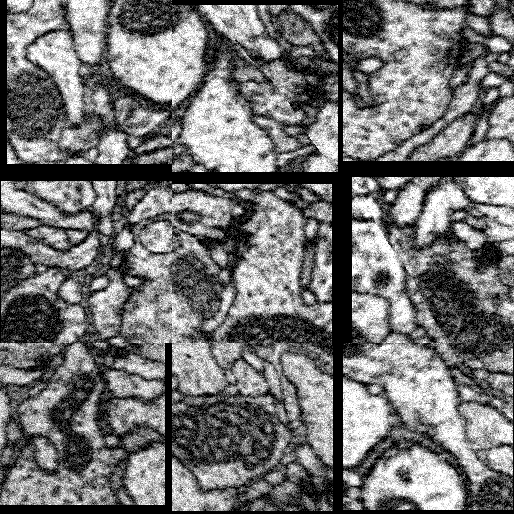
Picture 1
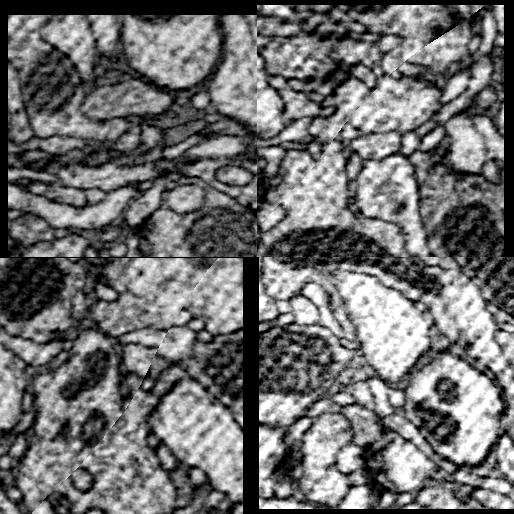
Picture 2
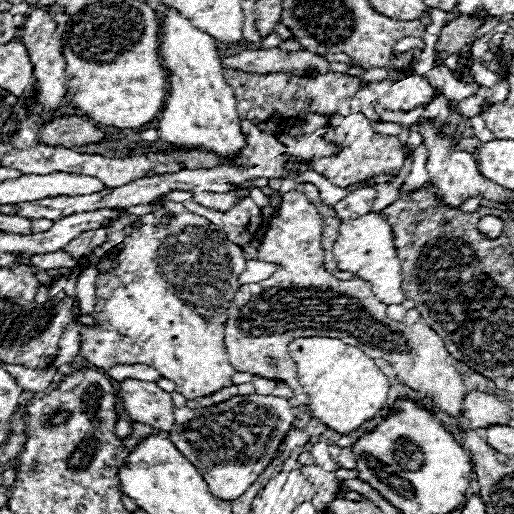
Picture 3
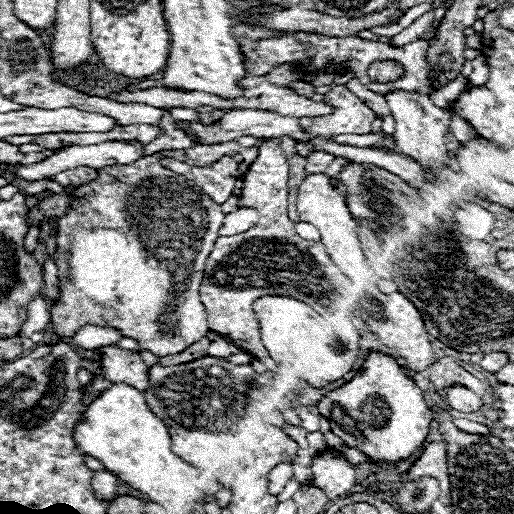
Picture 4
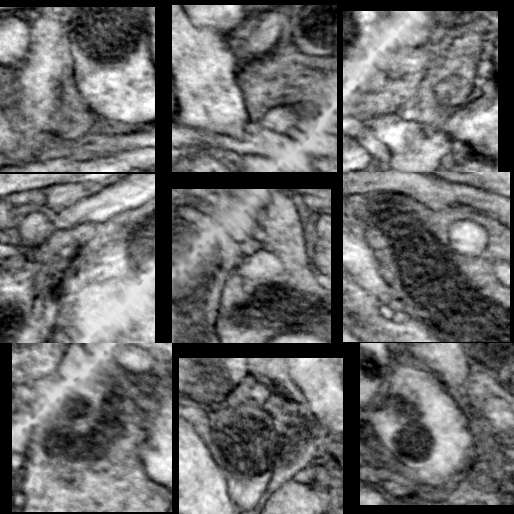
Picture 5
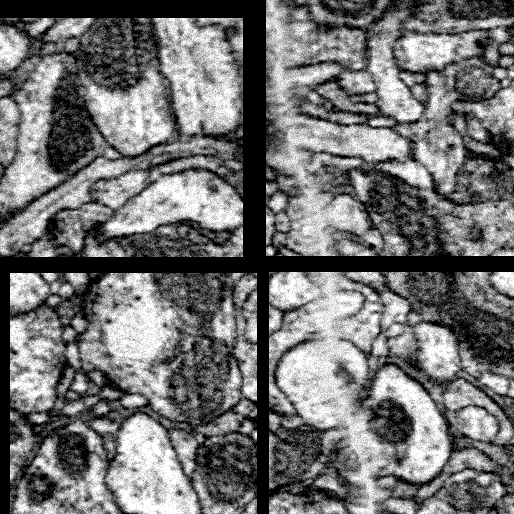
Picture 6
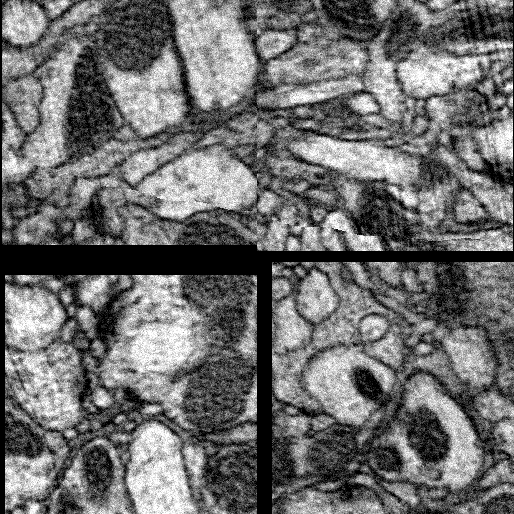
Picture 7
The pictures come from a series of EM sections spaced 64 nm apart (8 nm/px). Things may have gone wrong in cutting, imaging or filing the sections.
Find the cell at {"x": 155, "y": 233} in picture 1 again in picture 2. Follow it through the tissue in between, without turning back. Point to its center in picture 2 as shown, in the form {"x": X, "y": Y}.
{"x": 187, "y": 199}

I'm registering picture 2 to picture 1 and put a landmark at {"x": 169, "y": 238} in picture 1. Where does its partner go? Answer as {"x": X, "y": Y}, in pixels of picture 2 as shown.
{"x": 198, "y": 202}

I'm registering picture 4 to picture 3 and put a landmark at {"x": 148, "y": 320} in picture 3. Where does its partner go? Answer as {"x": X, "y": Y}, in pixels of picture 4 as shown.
{"x": 119, "y": 276}

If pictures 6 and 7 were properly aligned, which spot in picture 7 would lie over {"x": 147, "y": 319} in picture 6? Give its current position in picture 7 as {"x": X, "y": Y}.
{"x": 176, "y": 332}

